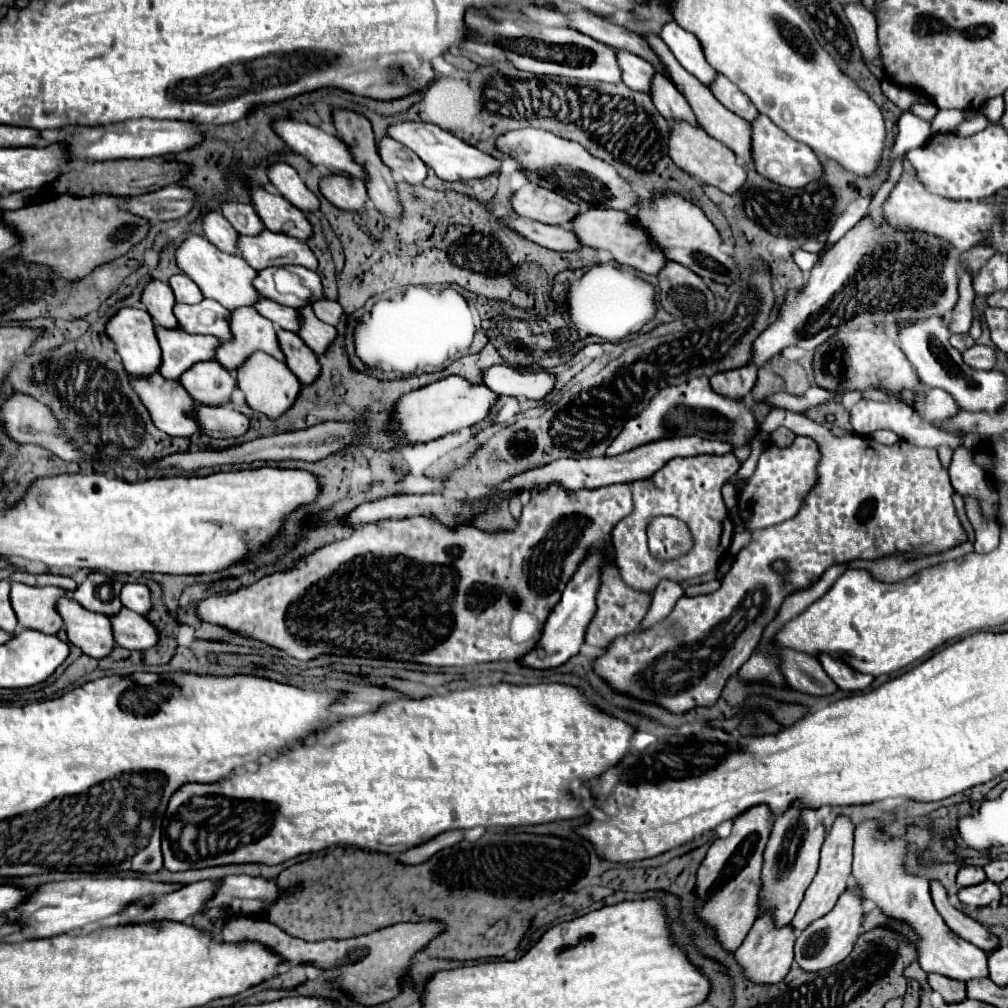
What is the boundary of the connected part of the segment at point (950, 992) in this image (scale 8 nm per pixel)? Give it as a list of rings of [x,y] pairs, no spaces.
[[[931,974],[929,976],[929,986],[939,992],[947,1004],[951,1002],[963,1002],[967,998],[967,992],[965,992],[965,984],[963,982],[955,982],[951,978],[943,978],[941,974]]]

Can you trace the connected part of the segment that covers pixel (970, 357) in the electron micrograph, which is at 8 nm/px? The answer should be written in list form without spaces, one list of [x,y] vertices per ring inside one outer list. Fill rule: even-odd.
[[[975,344],[973,348],[969,348],[969,350],[963,352],[963,360],[969,362],[969,366],[991,370],[995,366],[995,362],[997,362],[997,356],[995,356],[995,348]]]

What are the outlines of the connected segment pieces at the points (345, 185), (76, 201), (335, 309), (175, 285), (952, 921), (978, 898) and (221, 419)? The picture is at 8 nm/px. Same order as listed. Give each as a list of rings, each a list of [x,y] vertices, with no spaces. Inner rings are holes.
[[[327,176],[321,178],[321,194],[335,204],[341,210],[349,210],[349,212],[359,212],[365,210],[367,206],[367,188],[363,182],[355,180],[355,178],[347,178],[347,176]]]
[[[95,194],[87,198],[77,196],[57,196],[41,204],[31,204],[19,210],[5,212],[3,218],[21,236],[19,258],[25,262],[49,264],[63,278],[83,278],[95,266],[115,260],[127,254],[135,244],[145,240],[149,232],[149,220],[123,210],[123,204],[131,196],[107,196]]]
[[[319,300],[319,302],[313,302],[313,312],[319,320],[331,324],[331,326],[337,326],[341,316],[343,316],[343,308],[339,302],[331,302],[331,300]]]
[[[177,274],[169,278],[169,284],[175,292],[175,300],[183,302],[183,304],[197,304],[203,300],[203,294],[199,290],[199,286],[185,274]]]
[[[939,880],[931,882],[931,896],[935,902],[937,912],[943,916],[943,920],[947,922],[947,926],[959,934],[961,938],[965,938],[967,942],[975,944],[977,948],[981,948],[983,952],[991,954],[993,950],[997,950],[1001,946],[1001,940],[997,936],[993,936],[985,926],[981,926],[977,920],[973,920],[971,916],[963,914],[961,910],[957,910],[949,898],[947,898],[947,890]]]
[[[981,882],[981,884],[975,884],[975,886],[967,886],[967,888],[959,888],[959,900],[965,904],[965,906],[971,906],[971,908],[981,908],[981,906],[987,906],[991,904],[993,900],[999,900],[1001,898],[1001,892],[999,892],[999,886],[995,882]]]
[[[199,406],[193,414],[211,438],[239,438],[249,430],[249,418],[231,406]]]

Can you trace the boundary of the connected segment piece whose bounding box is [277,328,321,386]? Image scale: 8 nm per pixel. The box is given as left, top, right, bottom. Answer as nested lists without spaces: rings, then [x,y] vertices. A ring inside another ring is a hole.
[[[279,328],[277,336],[279,336],[281,350],[287,356],[285,364],[293,370],[293,374],[299,378],[301,384],[305,384],[305,386],[313,384],[321,374],[321,364],[319,364],[315,352],[309,350],[309,346],[295,332],[287,332],[287,330]]]

